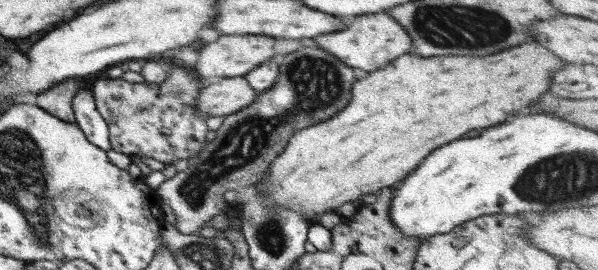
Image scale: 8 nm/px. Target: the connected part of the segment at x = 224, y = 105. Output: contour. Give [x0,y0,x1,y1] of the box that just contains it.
[196,77,257,118]

